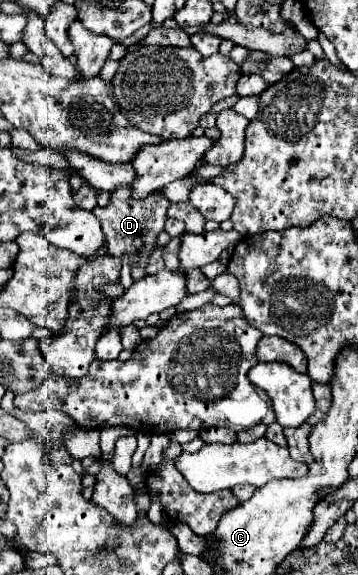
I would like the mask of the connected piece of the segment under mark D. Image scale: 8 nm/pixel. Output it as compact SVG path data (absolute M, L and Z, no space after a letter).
M116 187L110 193L110 201L106 207L94 207L94 215L100 219L102 231L106 235L106 249L104 253L116 259L128 257L130 265L140 265L146 269L148 261L150 261L150 253L156 249L156 237L158 233L164 229L166 223L166 209L168 209L170 201L150 193L146 199L132 199L128 193L128 187Z

